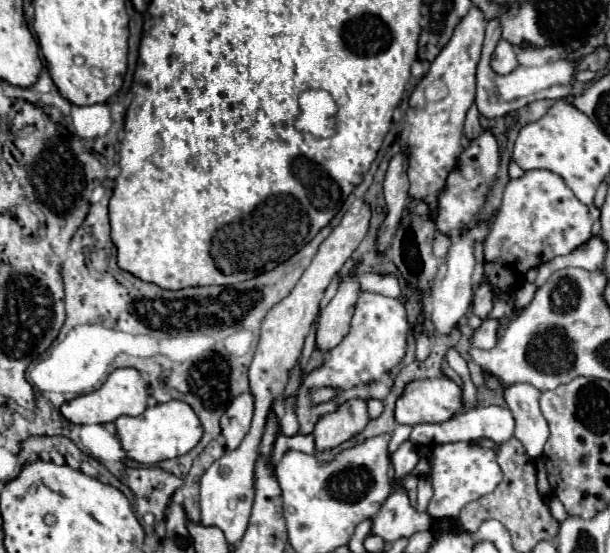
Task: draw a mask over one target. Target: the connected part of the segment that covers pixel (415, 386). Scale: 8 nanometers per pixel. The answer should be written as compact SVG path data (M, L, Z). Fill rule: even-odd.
M422 379L406 385L404 395L396 403L396 421L406 425L418 423L444 423L454 415L462 413L466 405L462 403L462 387L450 379Z

